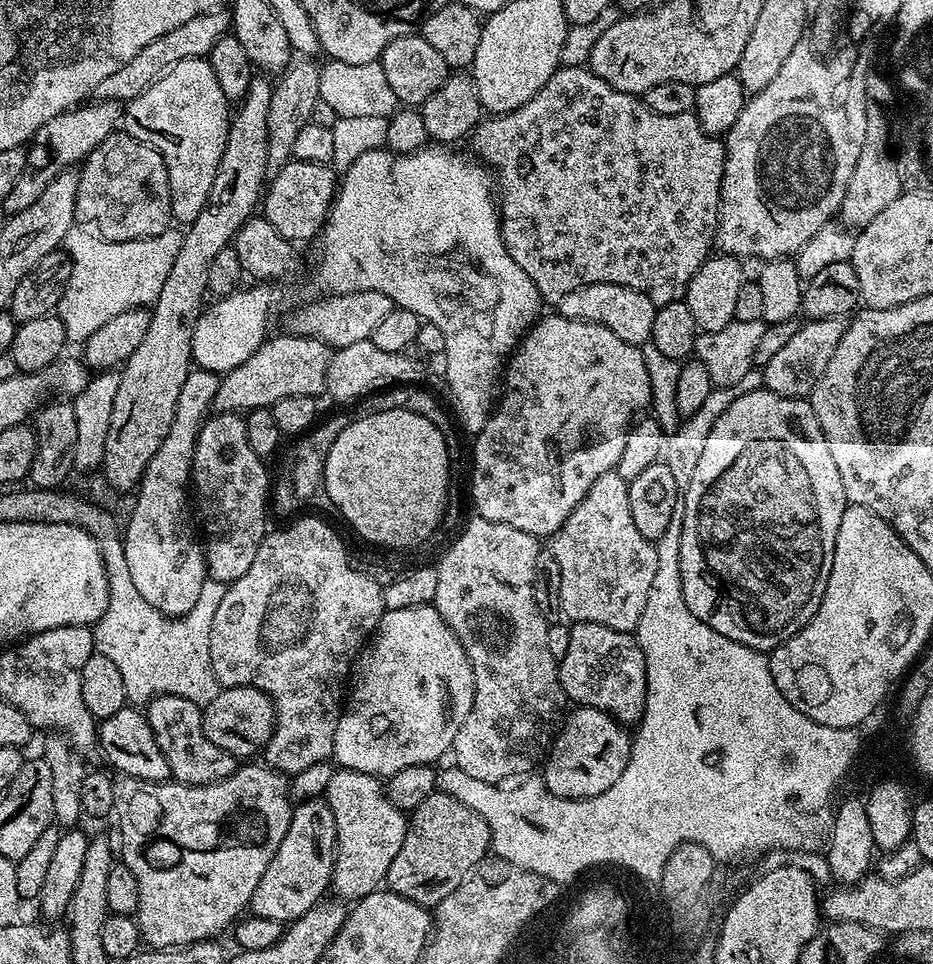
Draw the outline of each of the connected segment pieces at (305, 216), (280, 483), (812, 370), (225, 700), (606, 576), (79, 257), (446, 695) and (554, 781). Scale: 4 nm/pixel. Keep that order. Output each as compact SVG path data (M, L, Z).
M289 159L288 164L275 172L267 183L262 196L262 215L282 238L293 242L315 241L328 221L337 191L338 173L331 164Z
M332 416L329 420L321 419L319 423L308 429L303 436L293 439L280 464L280 473L275 473L274 483L270 488L270 508L273 513L284 518L292 518L297 514L315 514L327 517L333 511L332 500L328 497L324 471L326 458L330 454L330 446L334 446L334 438L346 430L349 417Z
M842 316L801 323L794 338L790 338L790 342L786 342L786 346L782 346L782 350L778 350L770 362L763 364L763 387L779 396L807 397L814 390L818 378L822 378L822 370L826 370L826 365L834 355L838 342L842 342L842 334L846 334L847 329L848 320Z
M245 684L239 688L221 687L214 702L203 705L202 711L202 730L206 738L238 758L252 758L255 752L256 755L263 753L276 728L276 707L272 704L272 697Z
M615 470L602 474L602 478L598 478L598 482L590 486L586 498L578 502L570 518L566 518L563 526L551 537L550 550L562 574L560 612L568 615L569 621L577 624L598 622L614 630L635 633L642 618L642 610L646 610L646 598L650 598L650 585L654 582L654 573L658 571L658 554L655 543L642 538L642 534L638 534L634 526L634 517L630 515L627 480L623 480Z
M74 225L62 245L72 262L72 268L58 309L69 341L88 340L90 334L114 318L114 314L155 304L162 290L162 282L166 282L166 274L170 274L170 266L174 266L174 258L178 258L183 241L184 232L172 226L160 236L114 243L102 239L87 227Z
M426 603L402 610L387 610L371 637L370 647L355 661L350 691L338 718L338 730L334 730L332 756L341 768L381 778L391 778L406 770L406 766L435 765L436 760L449 755L473 702L474 674L466 650L435 606Z
M582 708L571 709L566 719L559 725L552 741L552 747L543 761L542 779L550 792L555 796L571 800L588 800L602 794L622 778L626 762L630 762L633 737L625 725L619 724L614 717L602 710Z

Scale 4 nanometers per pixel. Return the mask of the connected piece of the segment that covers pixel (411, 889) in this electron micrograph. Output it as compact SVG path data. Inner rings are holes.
M434 791L408 816L402 850L398 850L394 862L390 862L387 891L410 898L410 902L423 908L435 909L446 894L454 894L462 881L472 875L472 867L489 855L491 847L490 826L486 826L482 814L470 810L466 802L458 802L458 798L450 794Z

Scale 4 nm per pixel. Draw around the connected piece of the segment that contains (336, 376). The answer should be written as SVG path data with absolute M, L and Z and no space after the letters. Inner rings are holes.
M371 338L351 343L345 348L333 351L330 366L326 370L324 383L327 395L332 395L340 404L352 404L380 391L397 384L417 383L424 376L425 363L421 360L412 360L403 352L387 352L378 350Z

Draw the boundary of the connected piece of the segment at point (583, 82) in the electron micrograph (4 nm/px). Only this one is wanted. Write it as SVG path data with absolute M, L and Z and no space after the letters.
M587 67L557 68L555 74L518 110L493 115L481 119L476 125L470 143L477 157L494 173L494 184L498 189L498 211L500 214L500 233L504 248L522 266L526 278L534 282L541 301L545 305L559 305L560 300L580 287L588 287L594 282L610 282L618 286L632 288L648 295L657 306L683 300L688 293L690 278L704 265L714 248L716 227L720 217L720 187L724 173L723 139L709 136L702 130L695 111L686 114L654 114L645 106L643 99L625 92L614 90L606 81L598 78Z

